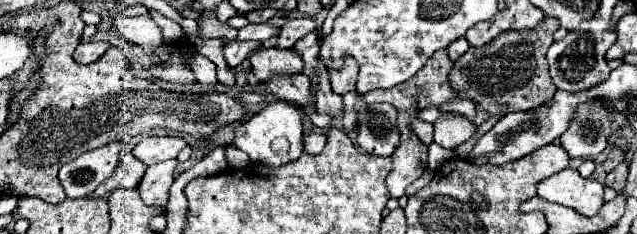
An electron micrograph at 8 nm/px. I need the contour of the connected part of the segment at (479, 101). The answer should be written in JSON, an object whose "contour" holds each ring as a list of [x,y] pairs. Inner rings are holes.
{"contour":[[[544,16],[540,26],[532,30],[510,30],[498,34],[482,48],[468,48],[464,56],[454,62],[450,84],[456,94],[472,100],[480,110],[488,114],[508,114],[518,110],[532,110],[552,100],[556,86],[548,74],[546,52],[554,42],[552,36],[560,22],[552,16]]]}

